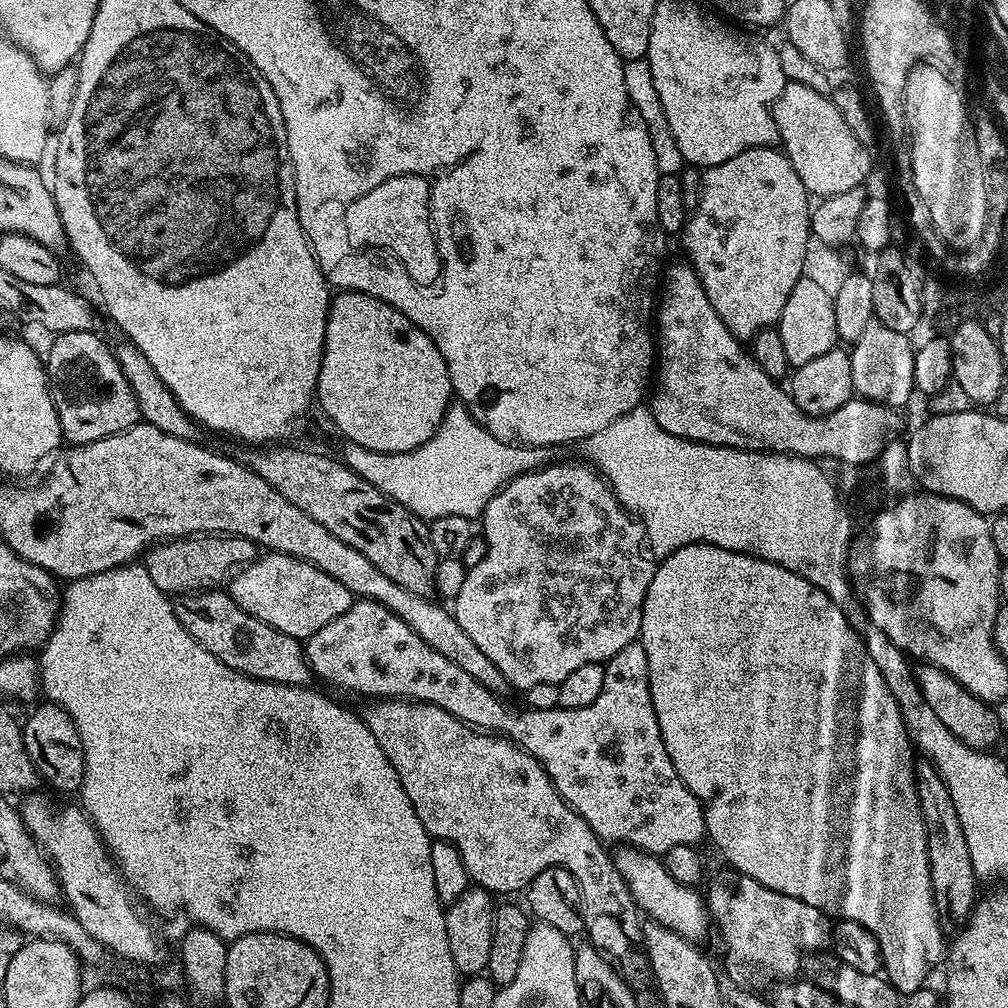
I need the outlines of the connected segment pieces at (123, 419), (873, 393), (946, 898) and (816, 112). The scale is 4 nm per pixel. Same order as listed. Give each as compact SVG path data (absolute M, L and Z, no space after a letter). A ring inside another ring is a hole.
M62 332L46 352L46 371L48 389L52 392L52 401L58 414L60 431L69 445L98 442L107 436L125 432L127 428L141 423L138 402L134 398L134 390L130 390L130 382L126 382L126 374L116 361L115 351L96 332Z
M873 318L870 326L862 333L862 338L858 338L850 348L850 374L852 375L852 391L857 397L872 400L876 404L886 404L889 408L897 410L903 409L903 404L911 398L912 392L917 391L916 375L914 366L916 365L916 352L907 335L898 330L890 330L880 320Z
M916 760L916 789L922 806L922 818L926 822L926 852L930 858L930 886L934 890L934 906L940 919L940 929L945 937L955 937L966 927L976 909L978 881L974 862L970 862L970 849L966 846L966 834L962 834L962 822L958 822L958 810L946 790L946 782L929 760Z
M785 83L782 94L770 107L782 150L790 158L790 166L794 166L798 178L802 178L802 186L806 186L806 190L813 197L842 194L842 190L854 190L854 186L867 181L868 171L872 168L872 160L868 157L869 149L864 148L858 138L854 138L854 130L846 126L846 118L838 114L838 106L834 106L834 102L825 93L810 90L810 86Z

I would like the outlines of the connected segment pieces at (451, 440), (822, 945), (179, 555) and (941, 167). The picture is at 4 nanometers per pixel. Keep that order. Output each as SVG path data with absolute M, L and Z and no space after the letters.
M459 402L449 404L434 435L422 446L409 452L368 452L362 446L349 443L345 443L343 447L342 459L350 470L366 478L366 482L374 485L379 492L394 498L399 504L406 506L406 510L410 510L425 522L447 516L461 516L475 521L483 517L490 498L494 498L514 477L520 476L523 472L533 472L535 468L542 468L553 459L551 447L534 448L522 444L508 444L505 440L494 438L490 430L483 428L468 413L467 406Z
M737 875L736 880L716 880L706 891L708 915L720 931L724 943L724 960L732 968L752 968L756 952L764 960L776 964L772 972L784 982L797 974L796 964L805 954L816 954L827 949L832 942L833 921L818 906L810 906L790 894L778 894L749 876Z
M201 534L198 536L186 536L175 540L166 540L152 545L143 557L144 569L150 574L150 582L158 586L165 594L187 594L190 592L202 592L215 589L217 586L229 579L237 570L246 564L252 563L258 555L258 545L253 540L247 540L241 536L230 536L227 534Z
M919 63L909 72L905 88L905 118L907 135L912 136L910 151L914 184L926 207L930 218L944 244L949 249L970 250L982 238L982 230L988 217L988 191L984 181L986 165L979 158L976 133L972 128L969 105L964 105L964 96L952 77L935 64Z

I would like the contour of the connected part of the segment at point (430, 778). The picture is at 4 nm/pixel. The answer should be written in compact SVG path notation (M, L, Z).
M380 698L375 702L365 704L368 705L365 706L364 712L362 711L364 725L368 727L370 734L374 734L374 738L378 738L378 746L382 746L382 754L386 754L386 758L390 758L390 762L402 782L402 790L406 790L406 798L410 798L410 806L414 806L414 814L418 814L422 826L428 831L428 835L433 840L445 840L456 847L458 854L462 856L462 866L466 866L468 871L469 881L475 887L485 888L486 891L493 894L499 894L499 892L523 893L528 885L534 882L534 878L538 878L538 874L542 874L542 870L547 868L570 870L570 874L574 874L574 878L578 882L578 890L582 894L584 932L587 939L593 947L599 949L601 953L607 954L615 961L619 973L627 980L628 984L638 986L638 984L649 983L648 954L640 945L642 940L642 920L640 916L639 918L636 917L638 907L635 898L632 897L631 890L627 886L627 882L623 880L622 874L619 873L618 866L615 864L610 852L608 854L607 850L609 851L609 849L606 847L605 841L600 840L594 834L594 830L590 830L588 823L560 797L554 782L548 777L544 767L532 755L519 748L517 744L513 744L512 741L505 740L503 736L489 734L481 729L471 728L468 724L463 724L458 718L454 718L454 714L450 714L433 704L421 704L415 700L405 700L403 698Z

